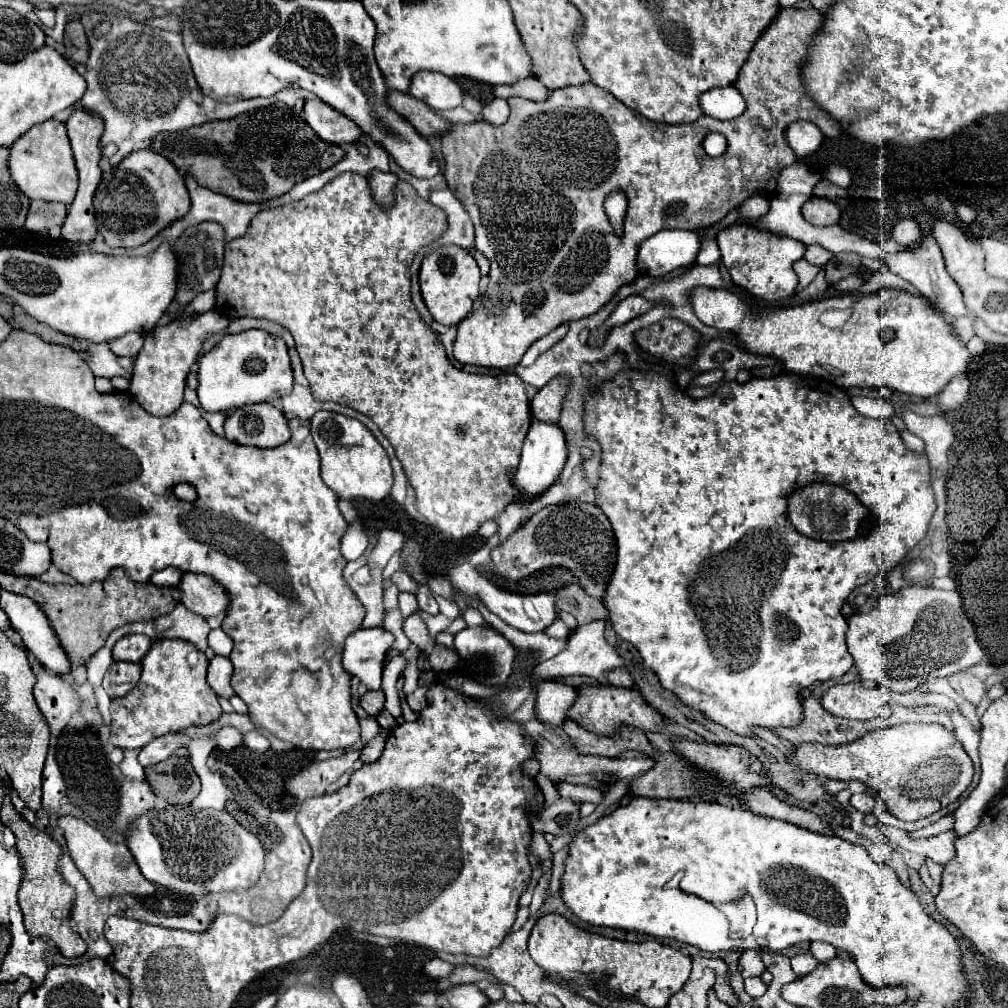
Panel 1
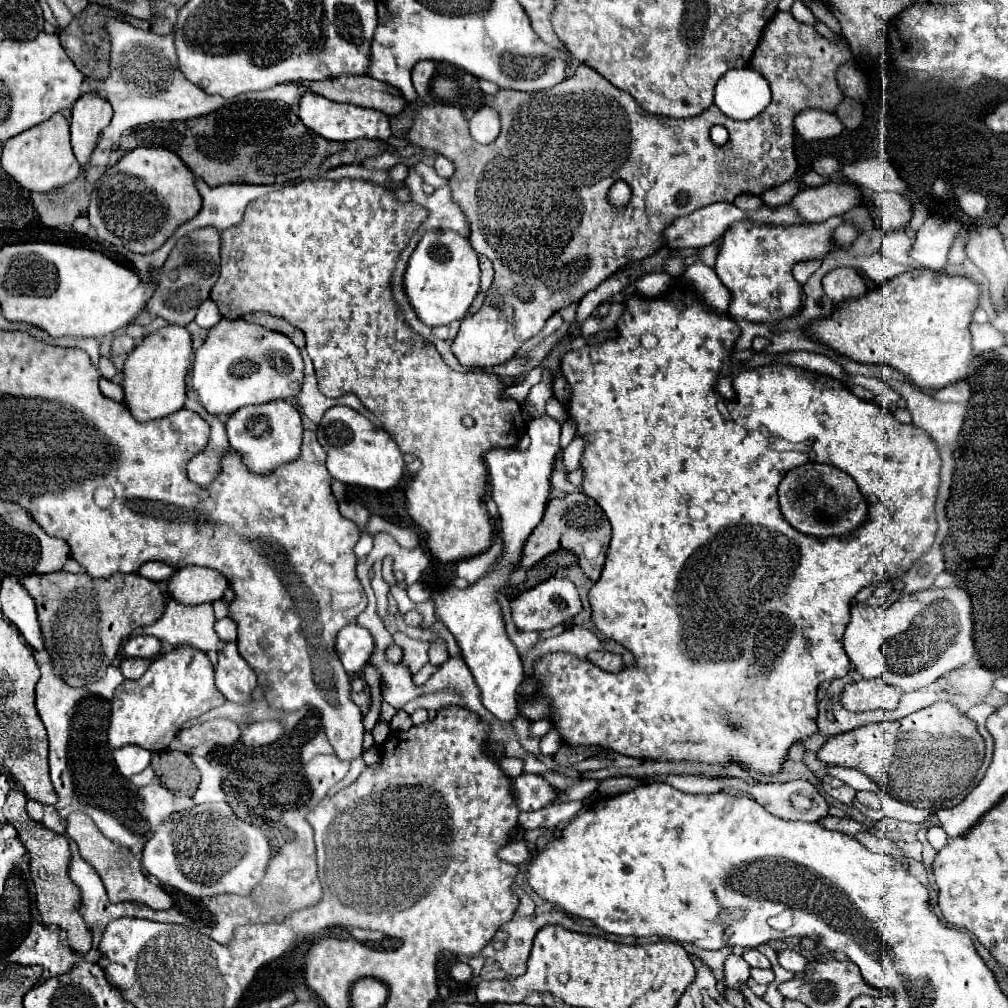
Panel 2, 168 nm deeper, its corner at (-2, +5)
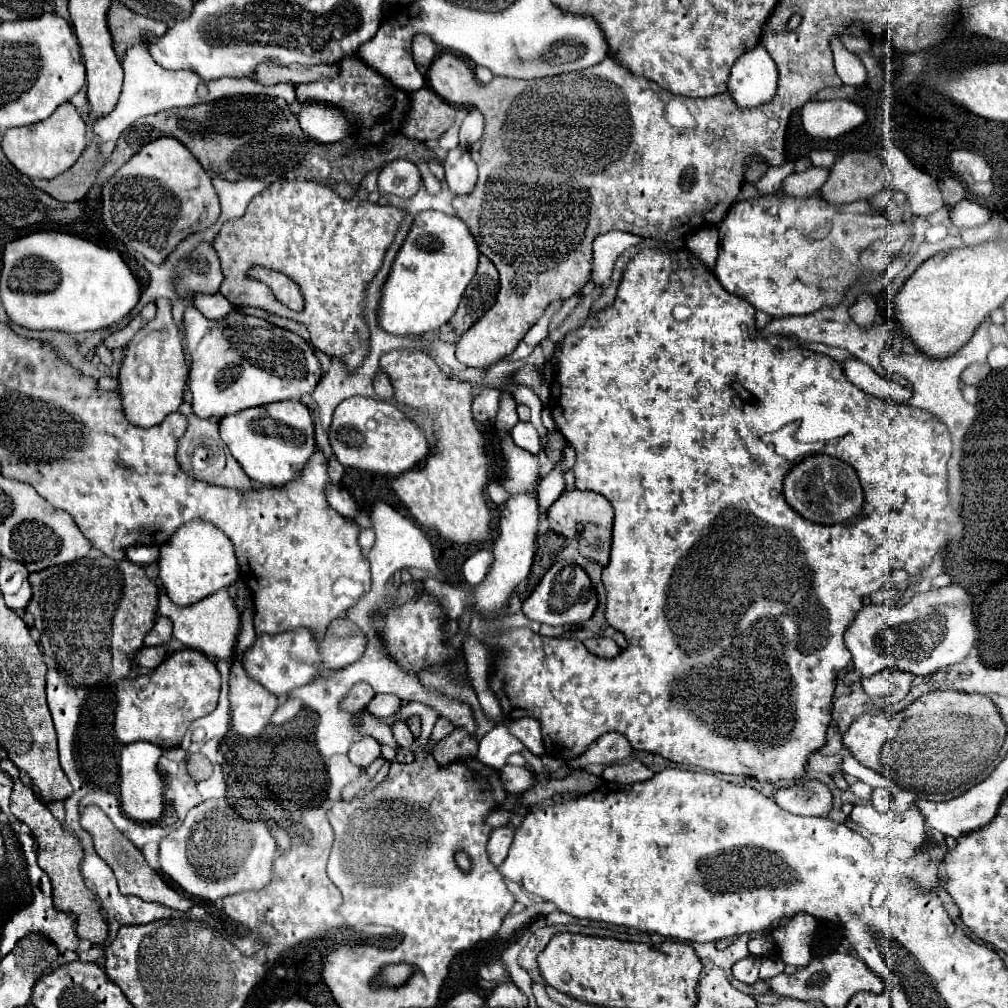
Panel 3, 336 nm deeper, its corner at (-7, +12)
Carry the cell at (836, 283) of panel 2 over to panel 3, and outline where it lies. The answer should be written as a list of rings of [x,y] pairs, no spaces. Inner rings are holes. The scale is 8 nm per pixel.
[[[859,295],[857,301],[849,307],[849,313],[855,319],[855,323],[869,327],[877,315],[877,305],[869,295]]]

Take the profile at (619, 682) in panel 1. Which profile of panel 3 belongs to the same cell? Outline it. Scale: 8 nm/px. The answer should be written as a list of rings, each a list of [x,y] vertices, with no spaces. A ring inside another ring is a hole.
[[[593,637],[593,639],[587,639],[583,641],[585,647],[597,655],[597,657],[603,657],[603,659],[613,659],[621,653],[621,649],[617,647],[617,643],[613,639],[605,639],[605,637]]]

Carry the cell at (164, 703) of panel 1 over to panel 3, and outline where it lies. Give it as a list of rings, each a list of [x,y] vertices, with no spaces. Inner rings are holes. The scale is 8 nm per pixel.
[[[195,649],[173,651],[159,667],[137,679],[121,679],[115,687],[115,735],[121,743],[149,741],[163,749],[179,747],[191,721],[217,707],[221,675],[217,665]]]

